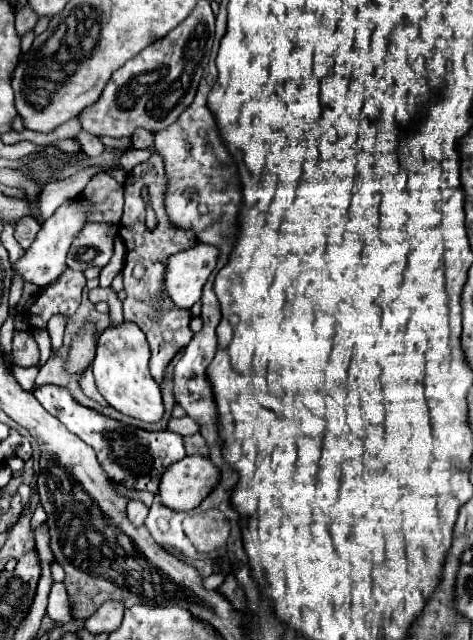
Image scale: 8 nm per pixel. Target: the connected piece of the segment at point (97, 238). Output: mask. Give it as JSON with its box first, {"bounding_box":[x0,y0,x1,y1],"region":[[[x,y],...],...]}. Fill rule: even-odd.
{"bounding_box":[67,223,117,271],"region":[[[87,223],[69,249],[67,265],[77,271],[85,271],[87,267],[105,267],[113,257],[115,235],[117,227],[113,225]]]}

